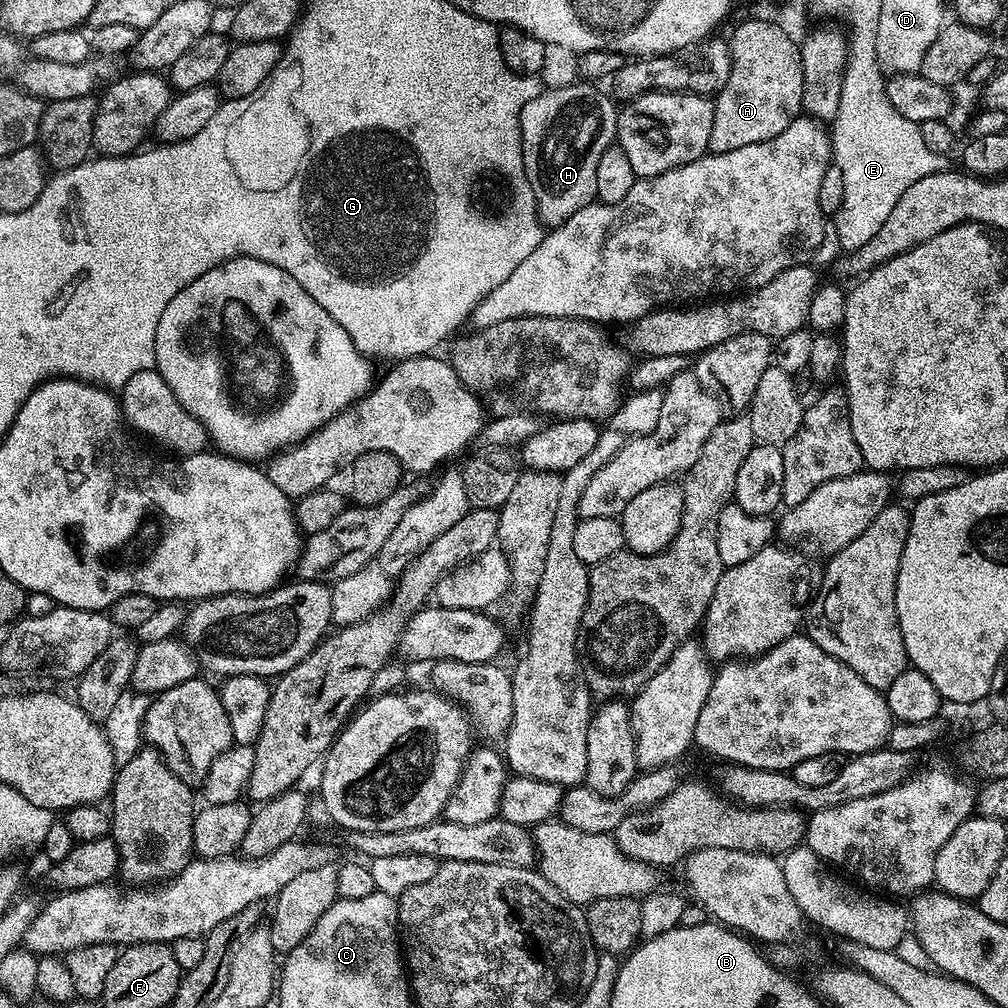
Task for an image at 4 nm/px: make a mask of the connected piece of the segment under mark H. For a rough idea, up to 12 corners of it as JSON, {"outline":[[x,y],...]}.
{"outline":[[595,83],[545,87],[520,115],[541,221],[596,200],[618,108]]}

